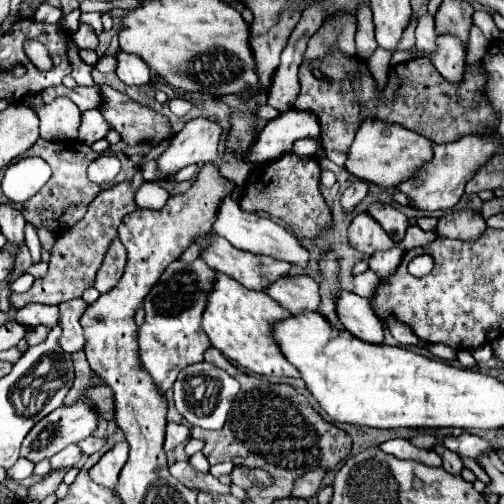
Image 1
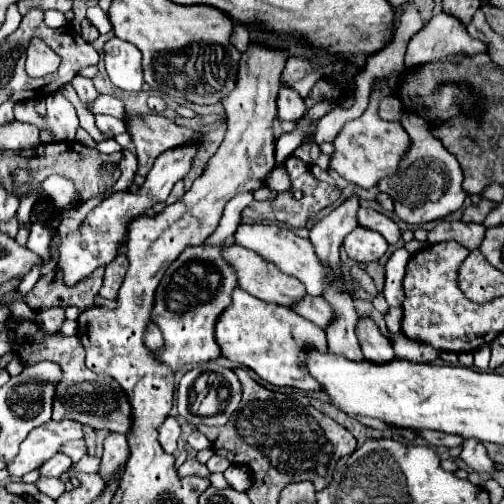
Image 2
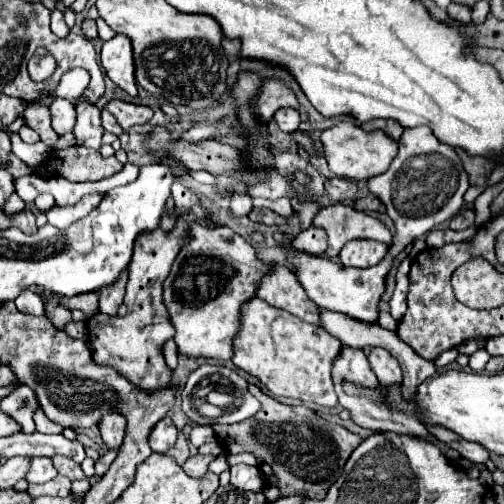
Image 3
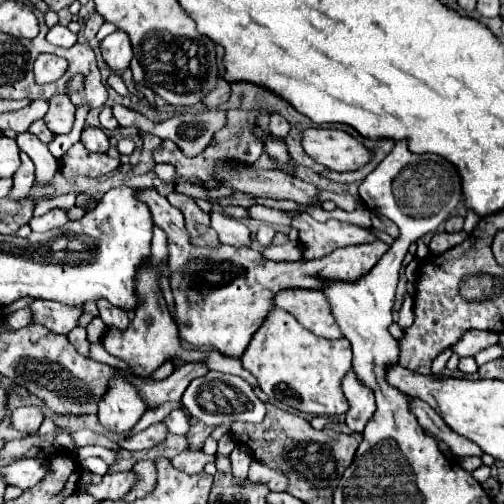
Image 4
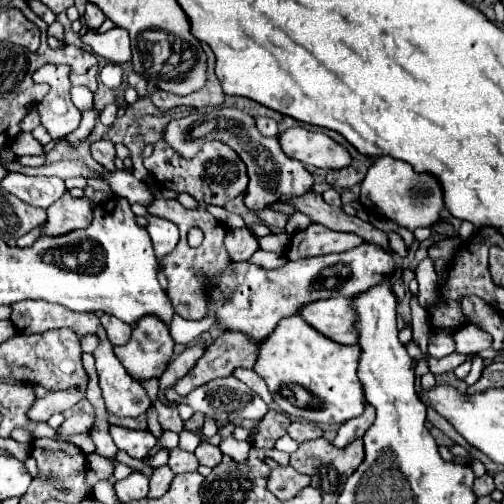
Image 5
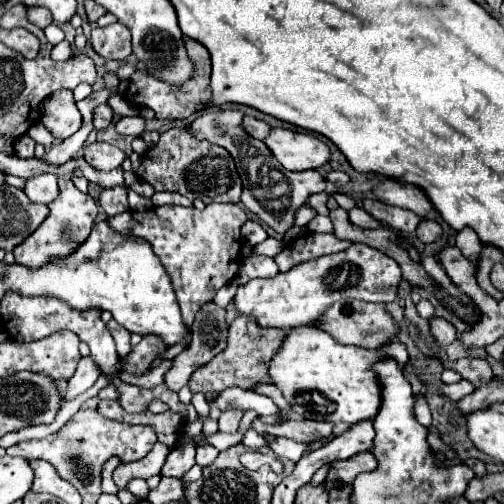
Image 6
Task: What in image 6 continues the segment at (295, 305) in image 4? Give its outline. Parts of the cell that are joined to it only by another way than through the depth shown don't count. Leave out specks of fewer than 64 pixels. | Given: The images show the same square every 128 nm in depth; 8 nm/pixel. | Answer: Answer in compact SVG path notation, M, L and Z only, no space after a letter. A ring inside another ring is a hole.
M338 300L316 322L340 344L352 344L352 346L362 346L362 348L380 348L382 344L390 342L390 338L398 332L398 326L388 316L384 304L372 304L372 302L362 302L362 300Z

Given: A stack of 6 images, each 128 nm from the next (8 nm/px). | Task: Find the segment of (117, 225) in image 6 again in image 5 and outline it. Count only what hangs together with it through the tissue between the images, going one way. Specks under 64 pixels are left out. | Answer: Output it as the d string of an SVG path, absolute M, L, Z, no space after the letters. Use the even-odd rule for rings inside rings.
M164 198L156 200L156 204L152 204L152 208L148 208L148 212L154 216L160 216L160 218L166 218L180 228L180 242L176 244L174 252L164 258L164 274L168 278L168 296L170 296L170 302L174 304L174 310L182 318L188 318L188 320L204 318L206 316L206 298L204 298L204 286L206 284L198 282L194 278L194 274L206 272L208 276L216 276L216 272L222 272L222 268L228 266L230 256L228 256L224 242L222 242L226 228L218 226L218 220L212 214L208 214L204 208L188 210L178 200L164 200ZM192 226L198 226L204 232L204 242L198 248L190 248L186 242L186 234Z

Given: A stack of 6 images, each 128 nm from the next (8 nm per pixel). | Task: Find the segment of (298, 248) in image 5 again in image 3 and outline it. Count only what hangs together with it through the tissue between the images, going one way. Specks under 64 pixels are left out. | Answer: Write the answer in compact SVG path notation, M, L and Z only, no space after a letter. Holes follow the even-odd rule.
M254 198L254 206L258 206L258 208L270 208L270 210L274 210L276 214L280 214L284 218L290 218L294 214L294 208L290 206L290 200L288 198L280 198L280 200ZM334 202L322 208L314 216L312 224L322 226L328 232L328 250L326 250L328 258L336 258L342 246L354 238L372 238L388 246L392 244L390 230L378 218L368 216L366 212L360 212L350 204Z

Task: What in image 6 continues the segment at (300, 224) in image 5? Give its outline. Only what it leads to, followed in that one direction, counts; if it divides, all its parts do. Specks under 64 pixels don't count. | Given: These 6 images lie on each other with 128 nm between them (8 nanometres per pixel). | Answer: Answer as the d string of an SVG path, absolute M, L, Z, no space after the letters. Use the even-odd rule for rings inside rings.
M314 216L308 224L306 224L308 230L314 230L314 232L332 232L332 222L328 216Z

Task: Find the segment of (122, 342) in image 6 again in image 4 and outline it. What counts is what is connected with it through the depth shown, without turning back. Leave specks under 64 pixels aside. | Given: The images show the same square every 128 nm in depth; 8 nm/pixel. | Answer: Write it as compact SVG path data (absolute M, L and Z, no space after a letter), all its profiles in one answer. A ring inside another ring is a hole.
M98 300L96 302L98 306L98 312L100 312L100 318L106 326L110 328L128 328L130 320L126 316L126 312L120 312L120 308L112 308L112 304L108 304L108 300Z

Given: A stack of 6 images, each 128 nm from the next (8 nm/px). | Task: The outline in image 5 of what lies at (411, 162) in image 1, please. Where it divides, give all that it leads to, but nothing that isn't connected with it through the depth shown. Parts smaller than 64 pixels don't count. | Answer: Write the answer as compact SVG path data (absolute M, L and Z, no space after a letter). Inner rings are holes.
M290 128L280 134L280 144L288 156L300 160L302 164L312 164L316 168L340 170L352 164L350 152L324 132Z

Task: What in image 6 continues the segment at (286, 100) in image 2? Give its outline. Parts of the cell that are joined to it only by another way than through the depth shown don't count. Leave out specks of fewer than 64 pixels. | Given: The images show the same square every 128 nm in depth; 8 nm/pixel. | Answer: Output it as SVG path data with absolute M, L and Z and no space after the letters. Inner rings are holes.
M246 116L246 118L244 118L244 130L246 130L250 136L256 136L258 140L264 140L272 128L270 128L264 120Z

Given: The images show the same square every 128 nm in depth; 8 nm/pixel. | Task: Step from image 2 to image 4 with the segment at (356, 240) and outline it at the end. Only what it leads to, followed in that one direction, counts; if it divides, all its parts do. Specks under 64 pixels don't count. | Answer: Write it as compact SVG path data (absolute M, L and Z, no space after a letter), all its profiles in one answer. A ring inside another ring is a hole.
M144 188L140 200L152 210L154 222L168 236L168 268L170 268L170 288L174 294L174 314L180 328L180 338L196 348L214 348L224 356L240 358L248 346L252 334L260 328L266 314L274 308L272 296L282 288L320 288L318 278L326 280L356 280L358 276L372 270L372 266L388 250L388 244L376 240L372 244L340 248L318 260L298 260L298 262L272 262L266 260L258 250L242 246L234 248L220 244L216 248L194 246L190 242L184 214L174 208L164 196L154 188Z

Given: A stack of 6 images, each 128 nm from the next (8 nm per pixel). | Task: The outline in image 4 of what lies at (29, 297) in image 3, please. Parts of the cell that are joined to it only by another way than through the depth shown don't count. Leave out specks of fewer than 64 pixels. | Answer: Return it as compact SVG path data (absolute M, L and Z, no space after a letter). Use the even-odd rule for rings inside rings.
M24 306L24 308L16 310L16 312L12 312L10 316L6 316L8 328L14 328L14 330L24 328L24 326L28 326L30 322L32 322L32 308L30 308L30 306Z

